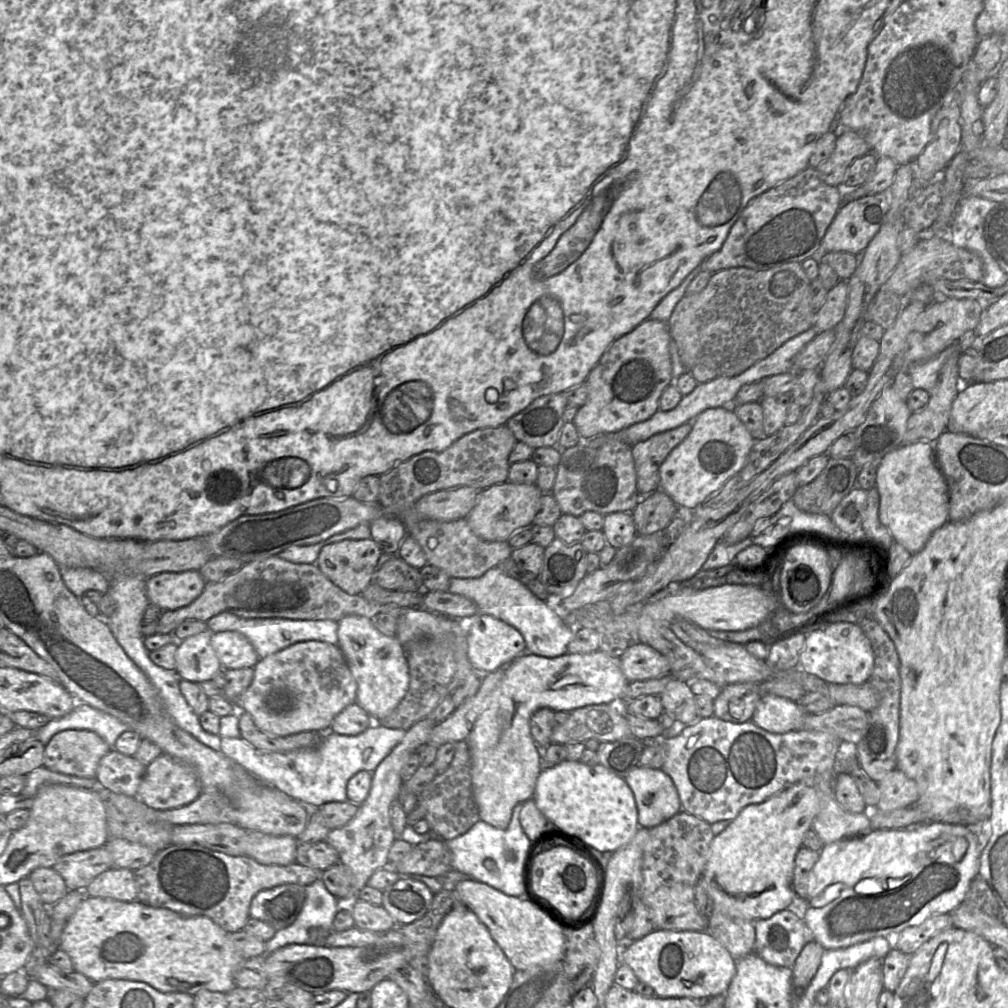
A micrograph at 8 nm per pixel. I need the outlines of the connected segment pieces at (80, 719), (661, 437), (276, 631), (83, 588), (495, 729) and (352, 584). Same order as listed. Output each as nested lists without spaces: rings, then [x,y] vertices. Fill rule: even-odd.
[[[76,703],[68,714],[50,719],[46,725],[37,729],[36,739],[46,746],[54,735],[69,729],[92,731],[100,736],[111,747],[111,750],[122,733],[132,731],[119,719],[88,704]]]
[[[693,422],[653,435],[631,446],[636,471],[636,487],[640,496],[659,488],[659,469],[669,453],[691,432]]]
[[[221,612],[207,622],[207,631],[215,634],[236,631],[243,634],[253,645],[260,659],[303,641],[322,641],[338,645],[338,622],[334,620],[295,620],[286,618],[246,619],[229,612]]]
[[[59,566],[66,587],[78,598],[89,590],[108,592],[110,581],[100,572],[90,568]]]
[[[598,650],[586,654],[570,654],[566,653],[564,655],[547,658],[543,656],[538,656],[530,653],[523,653],[517,659],[509,663],[504,668],[504,675],[501,681],[498,683],[494,689],[491,701],[488,706],[482,711],[482,713],[477,717],[476,721],[473,724],[473,727],[466,739],[471,755],[471,784],[473,797],[477,806],[479,819],[485,821],[486,823],[492,825],[493,827],[499,829],[505,829],[511,819],[512,810],[517,803],[525,802],[528,799],[533,797],[535,784],[537,777],[542,770],[542,759],[541,759],[541,748],[537,746],[534,739],[532,738],[530,731],[530,718],[531,715],[539,708],[550,708],[553,711],[571,711],[576,708],[580,708],[590,704],[602,704],[602,703],[611,703],[616,699],[622,699],[624,692],[624,687],[628,683],[628,680],[624,676],[619,658],[614,658],[608,654]]]
[[[345,539],[324,546],[315,562],[319,570],[336,586],[350,595],[359,595],[374,580],[382,551],[372,539]]]

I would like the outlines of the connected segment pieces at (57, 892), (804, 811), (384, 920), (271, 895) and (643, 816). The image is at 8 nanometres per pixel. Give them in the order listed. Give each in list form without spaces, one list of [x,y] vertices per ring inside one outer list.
[[[37,868],[28,878],[47,907],[54,905],[69,891],[61,876],[53,868]]]
[[[804,783],[742,809],[724,831],[714,836],[710,845],[702,879],[713,908],[747,921],[767,919],[786,909],[796,897],[792,887],[795,856],[820,809],[817,790]]]
[[[354,899],[349,903],[355,926],[363,930],[386,932],[396,926],[396,922],[382,905]]]
[[[298,884],[261,890],[251,900],[249,916],[280,930],[296,920],[305,898],[305,887]]]
[[[637,765],[624,779],[635,798],[639,827],[656,827],[682,810],[678,790],[662,769]]]

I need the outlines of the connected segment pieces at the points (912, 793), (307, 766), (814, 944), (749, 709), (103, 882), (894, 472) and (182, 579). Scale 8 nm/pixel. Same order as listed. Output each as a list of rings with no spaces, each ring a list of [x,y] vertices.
[[[893,769],[891,772],[887,773],[881,780],[879,780],[876,783],[879,789],[879,800],[875,809],[868,809],[868,810],[889,812],[910,805],[914,805],[916,804],[919,798],[919,790],[917,783],[914,780],[908,778],[899,769]]]
[[[373,723],[366,731],[356,736],[325,732],[324,741],[318,748],[305,748],[286,753],[267,752],[254,748],[243,738],[221,738],[220,752],[262,782],[284,792],[310,809],[318,809],[328,802],[347,801],[346,787],[349,779],[359,771],[372,774],[383,759],[402,741],[405,734],[405,730],[390,729]]]
[[[813,938],[808,940],[797,956],[792,969],[792,987],[802,993],[820,966],[824,948]]]
[[[730,683],[714,699],[714,716],[732,723],[750,721],[762,697],[760,683]]]
[[[110,868],[95,877],[84,889],[86,897],[133,902],[137,900],[134,871]]]
[[[918,441],[901,445],[881,458],[876,472],[875,488],[879,492],[879,520],[889,530],[895,542],[903,545],[911,554],[921,551],[931,534],[949,521],[949,490],[936,458],[935,445]]]
[[[197,570],[164,572],[146,578],[146,595],[163,611],[172,611],[192,603],[205,586],[206,581]]]

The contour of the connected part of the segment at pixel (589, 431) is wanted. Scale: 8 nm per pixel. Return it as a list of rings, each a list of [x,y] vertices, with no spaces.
[[[648,318],[606,349],[584,383],[588,397],[578,408],[573,423],[582,440],[617,432],[650,418],[659,410],[664,389],[673,383],[668,323]]]

